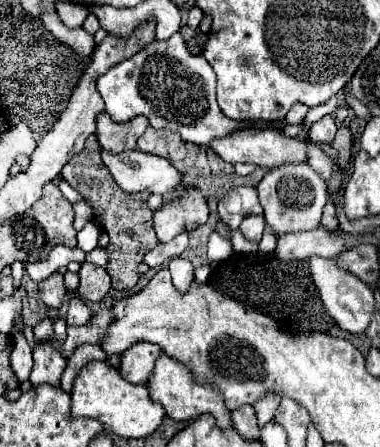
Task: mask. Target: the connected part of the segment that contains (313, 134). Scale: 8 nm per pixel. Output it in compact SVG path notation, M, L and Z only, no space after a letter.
M330 114L324 116L322 120L318 120L318 122L310 128L310 132L308 132L308 136L310 136L312 140L318 140L318 142L324 142L324 144L330 144L334 134L336 134L336 122L334 122L334 118L332 118Z

